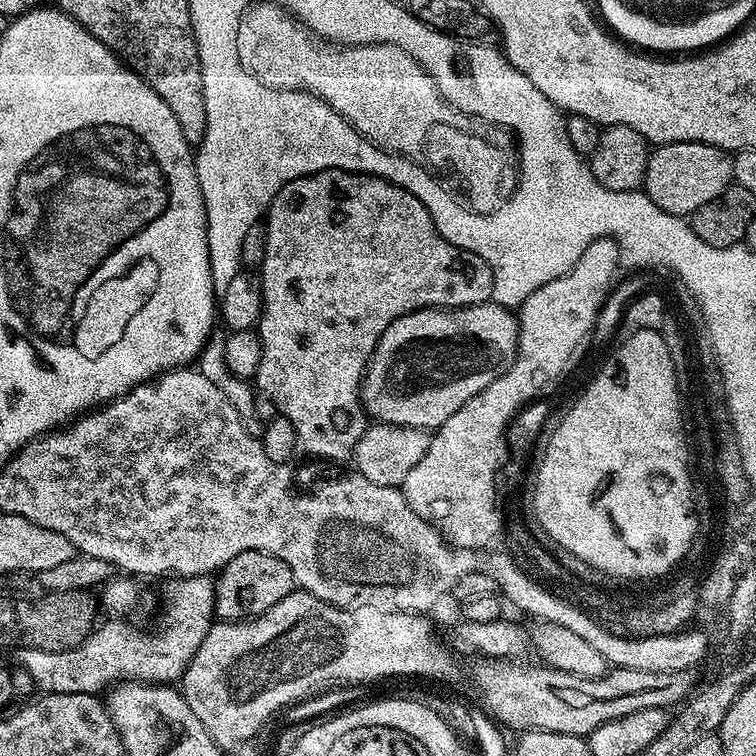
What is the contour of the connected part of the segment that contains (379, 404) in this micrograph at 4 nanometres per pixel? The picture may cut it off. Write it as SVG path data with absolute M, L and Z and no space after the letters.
M495 302L471 304L465 308L423 308L398 318L386 326L386 334L382 334L364 374L362 399L365 413L381 424L425 430L440 428L454 410L462 410L474 394L486 390L494 378L516 361L519 333L517 317Z

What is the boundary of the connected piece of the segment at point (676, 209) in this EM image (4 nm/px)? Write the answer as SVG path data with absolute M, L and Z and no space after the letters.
M698 142L661 144L649 155L643 191L662 210L681 218L691 217L706 202L714 202L733 183L733 157L723 148Z

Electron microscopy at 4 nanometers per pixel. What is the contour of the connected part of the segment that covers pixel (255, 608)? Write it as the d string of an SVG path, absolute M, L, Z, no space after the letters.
M243 552L238 554L226 567L221 568L215 577L216 616L224 622L252 620L266 614L270 606L282 602L286 594L294 591L294 581L290 566L270 554Z

